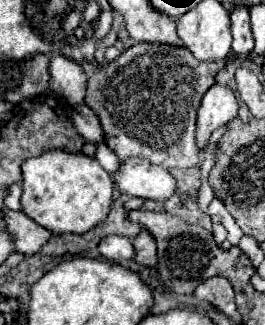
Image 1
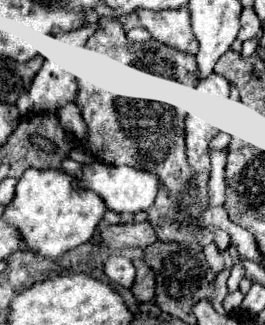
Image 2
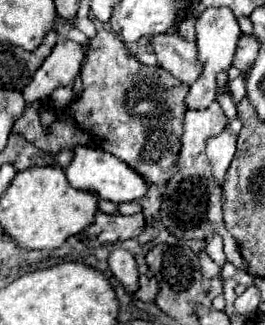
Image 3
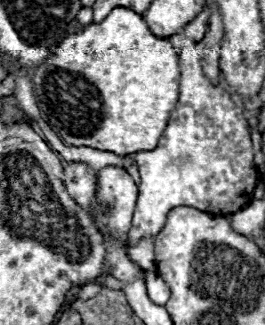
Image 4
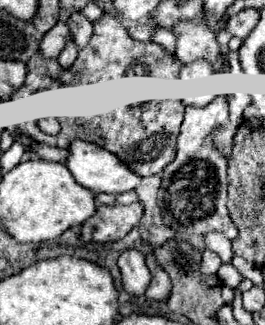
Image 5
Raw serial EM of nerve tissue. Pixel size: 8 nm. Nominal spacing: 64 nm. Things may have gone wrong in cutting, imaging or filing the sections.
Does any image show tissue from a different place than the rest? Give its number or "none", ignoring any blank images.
4

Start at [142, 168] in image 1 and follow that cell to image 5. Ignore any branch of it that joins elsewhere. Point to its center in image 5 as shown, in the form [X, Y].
[96, 169]

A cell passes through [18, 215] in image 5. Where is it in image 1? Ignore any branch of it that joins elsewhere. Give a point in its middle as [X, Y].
[66, 191]

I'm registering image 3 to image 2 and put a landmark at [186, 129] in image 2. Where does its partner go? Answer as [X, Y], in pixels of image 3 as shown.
[188, 128]

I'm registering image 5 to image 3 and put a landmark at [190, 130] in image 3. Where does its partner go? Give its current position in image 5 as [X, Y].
[194, 119]

